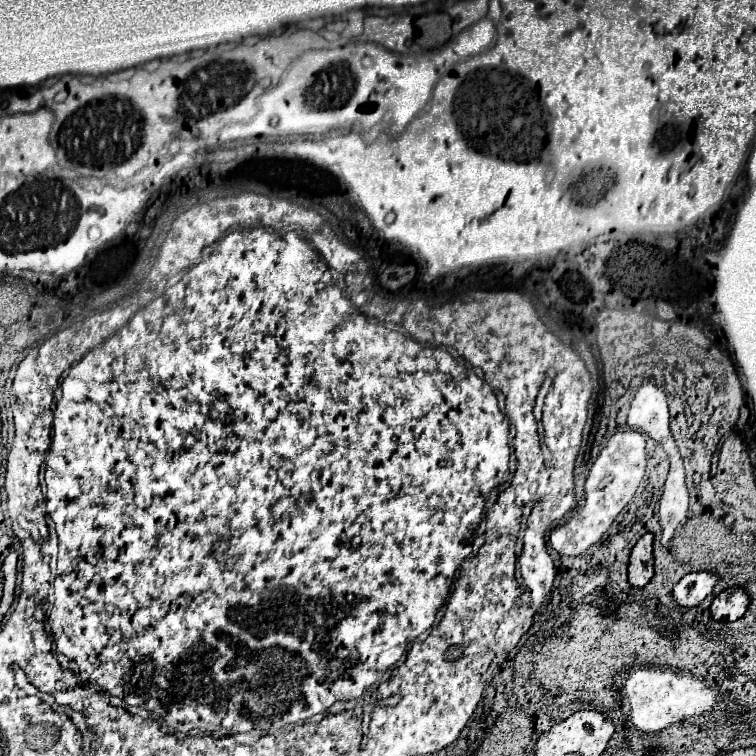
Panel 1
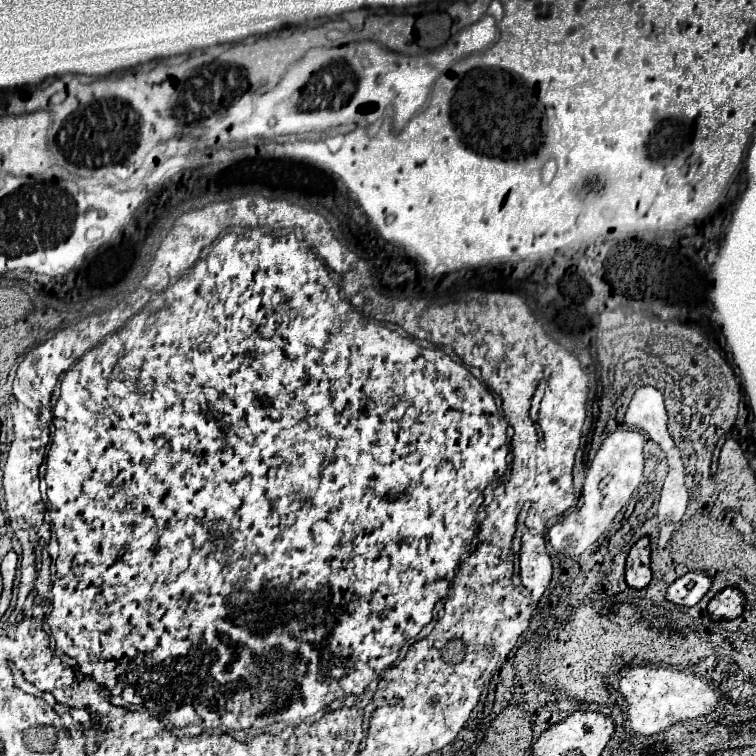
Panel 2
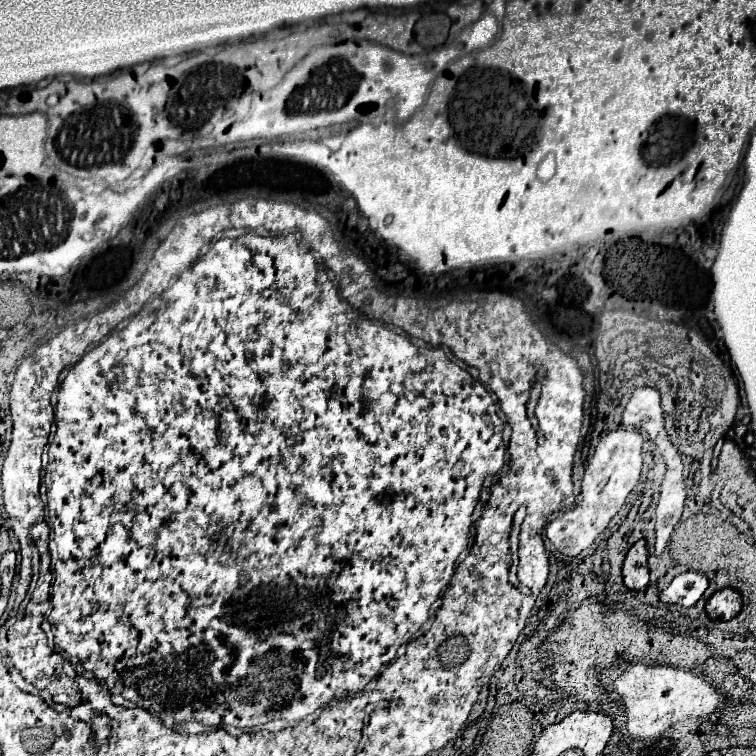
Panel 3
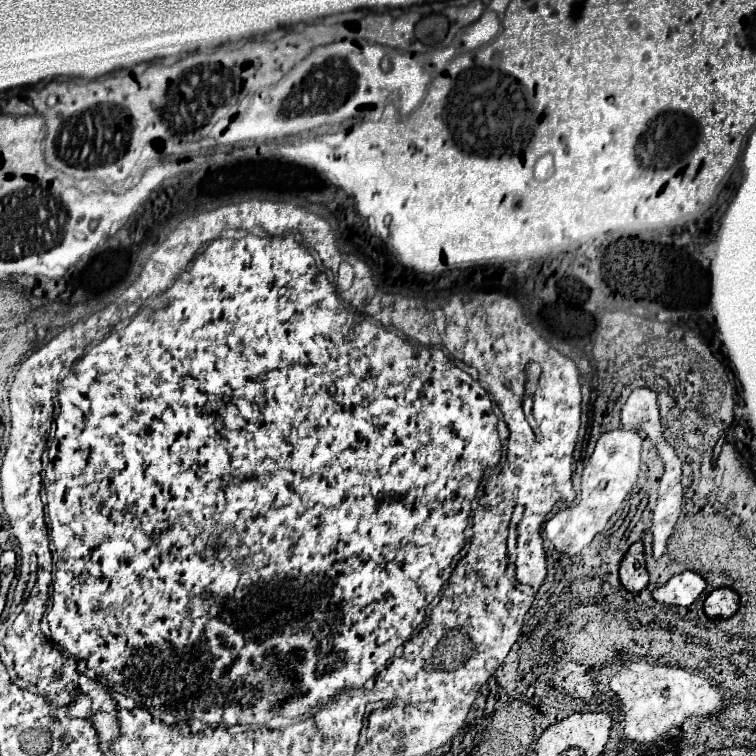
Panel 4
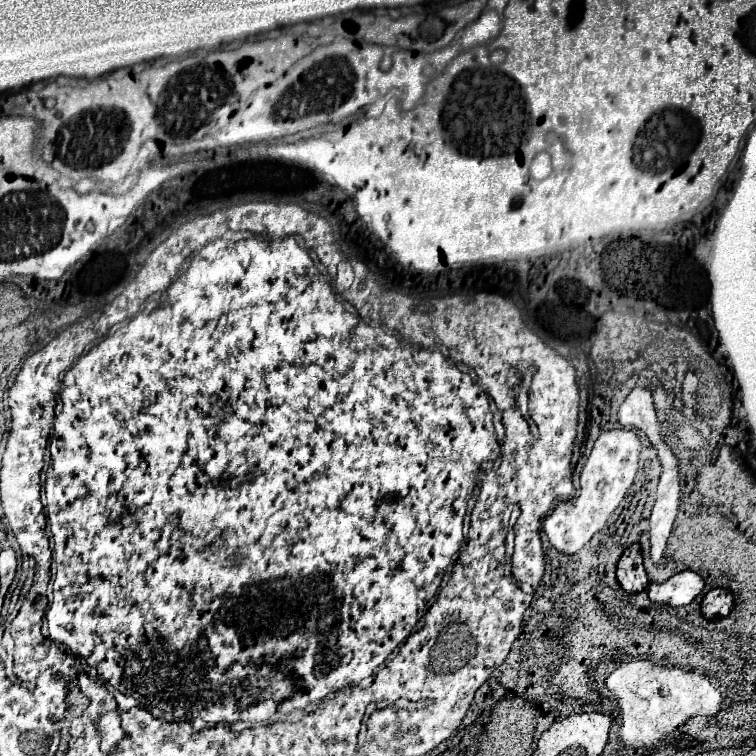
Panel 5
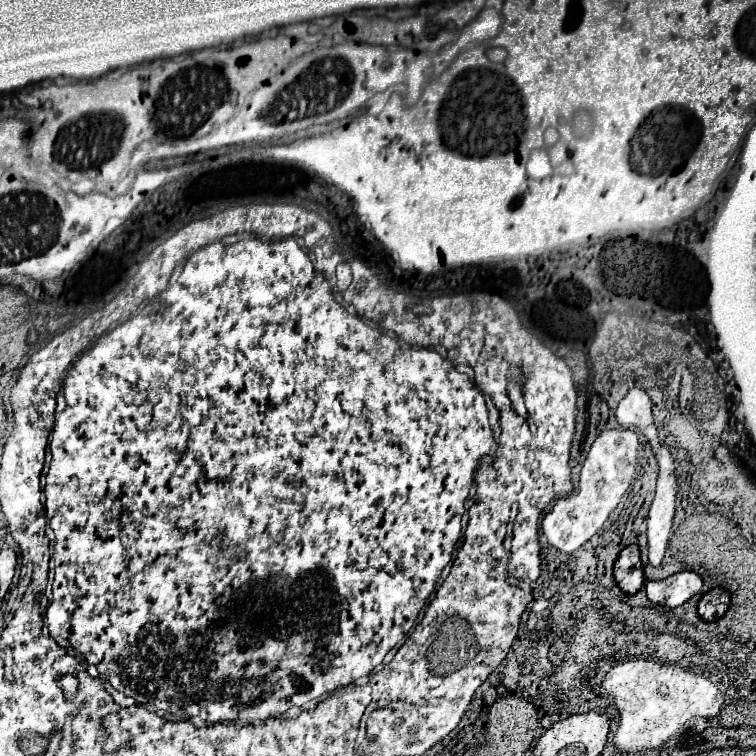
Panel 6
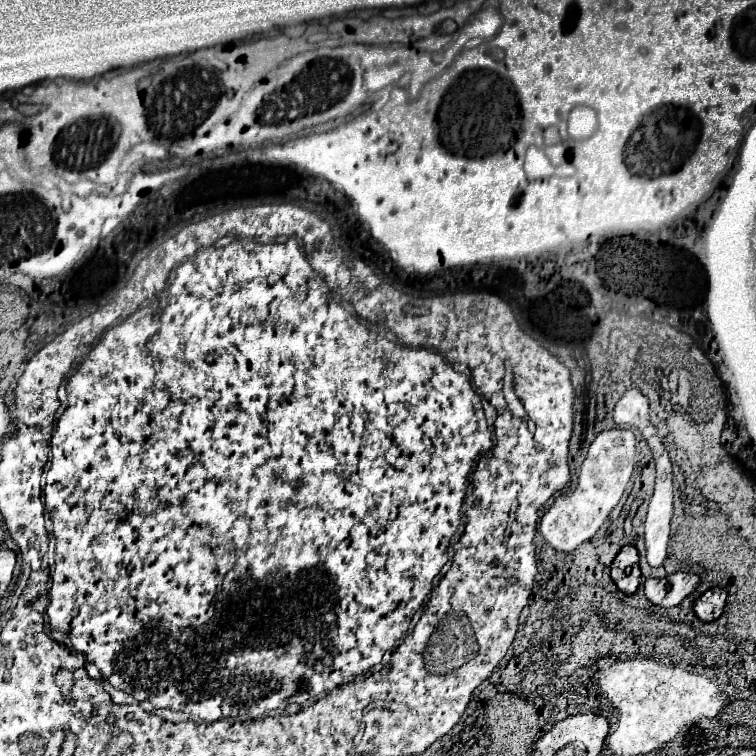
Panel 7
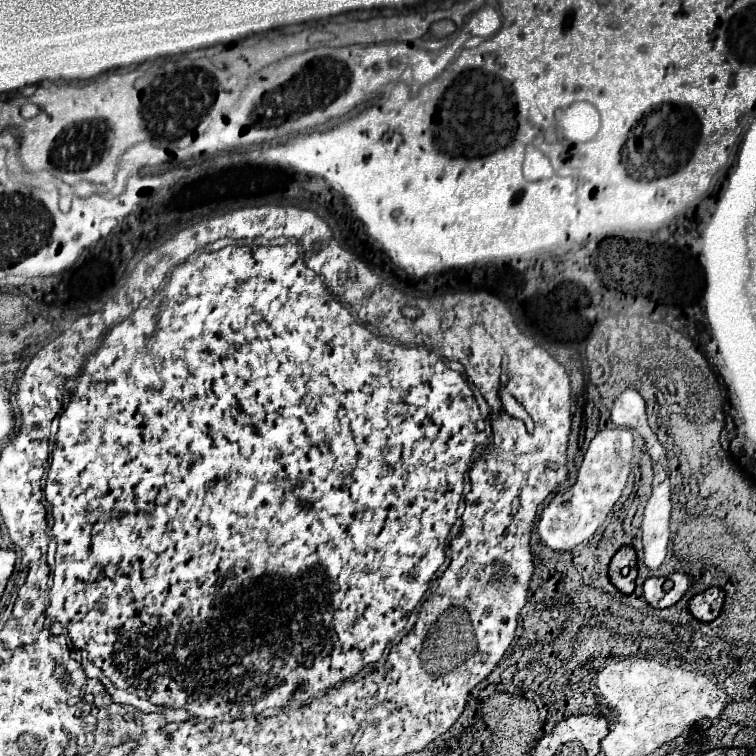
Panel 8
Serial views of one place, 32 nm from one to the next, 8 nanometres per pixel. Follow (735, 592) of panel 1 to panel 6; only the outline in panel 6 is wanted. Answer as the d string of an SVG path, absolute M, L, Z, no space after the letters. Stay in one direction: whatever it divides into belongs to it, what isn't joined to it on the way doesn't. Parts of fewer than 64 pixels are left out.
M712 588L706 594L702 594L702 598L698 602L698 616L702 620L706 620L706 622L718 620L726 612L728 602L730 602L728 590L724 590L724 588Z

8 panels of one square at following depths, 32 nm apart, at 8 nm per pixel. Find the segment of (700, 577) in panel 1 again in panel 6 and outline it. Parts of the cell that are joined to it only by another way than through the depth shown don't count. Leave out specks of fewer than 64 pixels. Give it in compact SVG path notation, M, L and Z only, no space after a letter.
M678 572L664 580L648 580L646 594L648 600L660 606L680 606L690 596L702 590L702 578L696 572Z

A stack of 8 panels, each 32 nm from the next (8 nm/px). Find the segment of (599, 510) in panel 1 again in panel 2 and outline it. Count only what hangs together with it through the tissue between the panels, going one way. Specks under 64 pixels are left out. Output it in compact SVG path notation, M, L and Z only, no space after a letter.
M616 430L608 434L608 438L600 444L590 468L586 470L580 506L568 514L564 514L556 524L548 528L548 540L550 544L564 556L578 556L588 546L592 546L600 534L604 534L614 520L614 516L622 510L622 506L628 502L630 494L634 492L634 486L640 484L642 468L644 468L644 436L631 430Z

